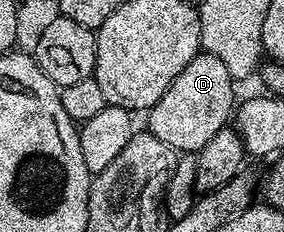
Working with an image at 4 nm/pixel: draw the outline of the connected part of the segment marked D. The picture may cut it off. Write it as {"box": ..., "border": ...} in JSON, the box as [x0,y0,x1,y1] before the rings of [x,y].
{"box":[146,50,237,153],"border":[[[200,50],[198,55],[173,77],[173,85],[161,93],[161,101],[146,112],[146,130],[151,132],[157,141],[165,141],[177,153],[198,153],[222,127],[228,126],[237,107],[235,101],[236,80],[231,78],[229,69],[213,53]]]}

